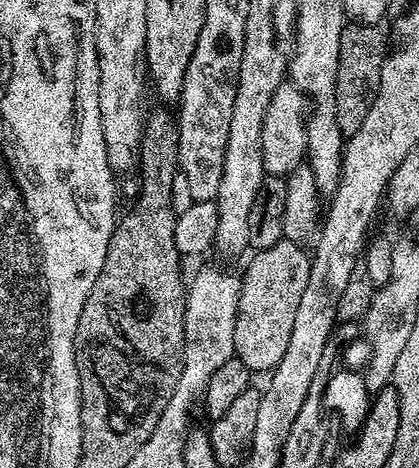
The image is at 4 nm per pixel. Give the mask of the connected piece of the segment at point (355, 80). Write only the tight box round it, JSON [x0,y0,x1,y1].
[334,23,390,138]

